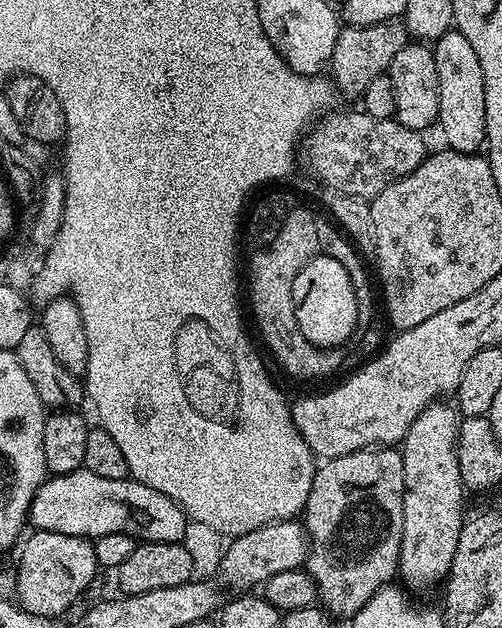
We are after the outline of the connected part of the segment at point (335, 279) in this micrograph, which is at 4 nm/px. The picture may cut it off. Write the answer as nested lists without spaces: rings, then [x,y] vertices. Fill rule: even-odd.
[[[325,255],[313,257],[300,275],[296,275],[296,283],[292,283],[292,303],[298,329],[308,343],[321,349],[337,349],[345,346],[350,336],[355,336],[358,318],[356,295],[348,271],[336,259]]]

